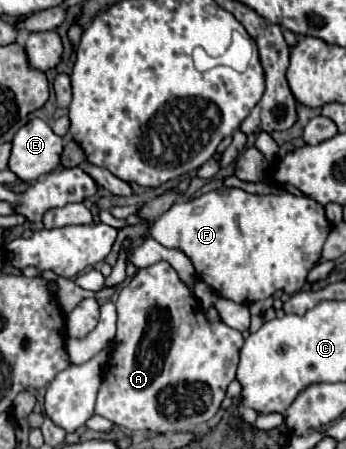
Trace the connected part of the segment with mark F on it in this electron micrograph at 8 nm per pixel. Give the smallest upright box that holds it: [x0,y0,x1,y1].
[150,188,330,304]

